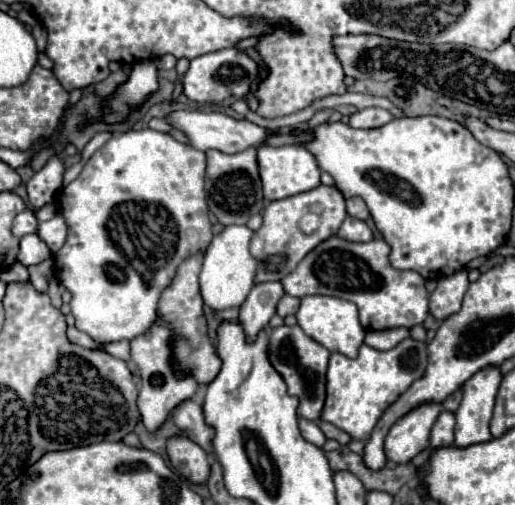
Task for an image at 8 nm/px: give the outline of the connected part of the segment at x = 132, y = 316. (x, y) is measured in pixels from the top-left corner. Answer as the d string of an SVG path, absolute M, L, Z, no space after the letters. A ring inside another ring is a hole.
M142 129L142 131L130 131L124 135L116 135L108 139L104 149L96 151L84 165L82 173L78 179L74 179L68 187L60 189L58 193L58 205L60 205L60 215L68 223L68 239L64 247L54 255L54 271L56 277L64 283L64 287L72 293L72 315L76 317L76 327L84 333L88 333L92 339L98 343L110 343L110 341L120 341L120 339L134 339L140 335L140 331L148 331L152 323L160 319L158 315L158 301L162 291L172 283L176 277L178 265L196 253L206 251L206 247L212 241L212 223L210 223L210 213L206 205L206 191L204 191L204 175L206 175L206 155L202 151L196 151L190 143L180 143L176 141L170 133L160 133L154 129Z

